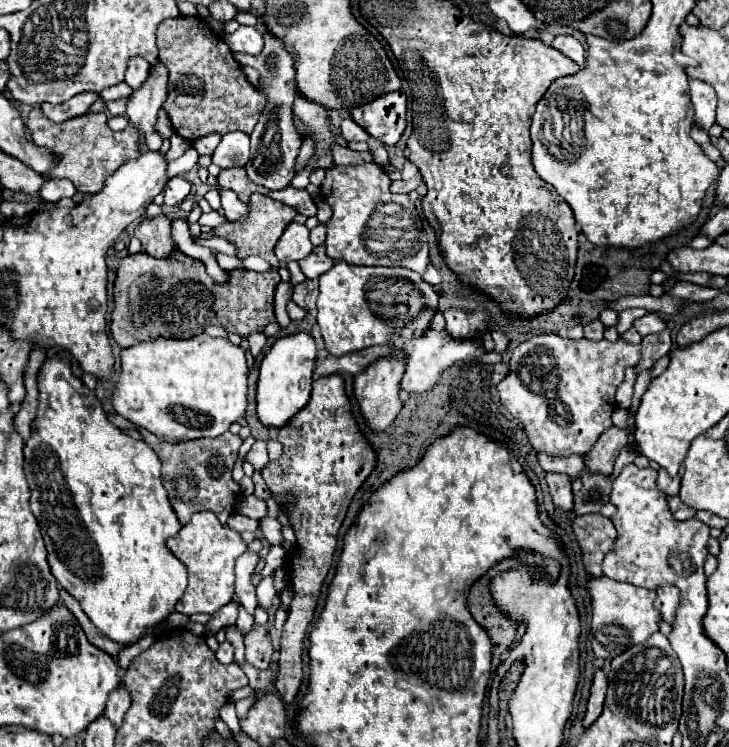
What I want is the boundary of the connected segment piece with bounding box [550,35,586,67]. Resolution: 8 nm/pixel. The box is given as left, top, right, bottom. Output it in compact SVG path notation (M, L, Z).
M558 35L558 37L554 37L554 41L550 43L550 47L554 47L554 49L558 49L560 53L564 53L566 57L570 57L572 61L576 61L580 67L584 67L584 53L586 53L586 49L584 49L584 45L576 39L576 37L566 37L566 35Z

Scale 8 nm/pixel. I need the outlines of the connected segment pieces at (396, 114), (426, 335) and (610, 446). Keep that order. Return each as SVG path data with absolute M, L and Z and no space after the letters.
M402 91L386 93L352 111L352 119L374 139L396 145L406 129L406 95Z
M428 327L420 337L416 337L412 341L412 351L408 355L406 373L402 377L402 391L406 391L406 393L424 393L430 387L434 387L434 383L440 379L442 371L448 369L454 361L474 359L480 353L482 353L482 345L478 345L474 341L458 341L446 329L436 331L436 329Z
M628 417L628 429L610 427L604 431L598 443L584 455L584 467L588 473L600 473L600 475L612 473L618 451L628 445L628 435L632 433L630 425L632 425L632 417Z

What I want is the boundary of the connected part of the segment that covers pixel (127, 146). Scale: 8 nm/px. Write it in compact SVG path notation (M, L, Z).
M32 109L26 127L30 129L32 141L36 145L48 147L58 155L58 167L50 171L50 177L64 177L74 183L74 187L86 195L94 195L104 187L104 181L124 163L140 157L140 131L136 127L126 127L124 131L112 131L106 125L106 115L82 115L68 119L66 123L50 123L40 109Z

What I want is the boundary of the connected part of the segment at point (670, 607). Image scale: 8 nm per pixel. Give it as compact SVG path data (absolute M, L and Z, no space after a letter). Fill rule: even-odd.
M662 585L662 587L656 589L654 607L658 607L664 621L670 621L674 617L674 611L676 611L678 603L680 603L680 589L678 587Z

